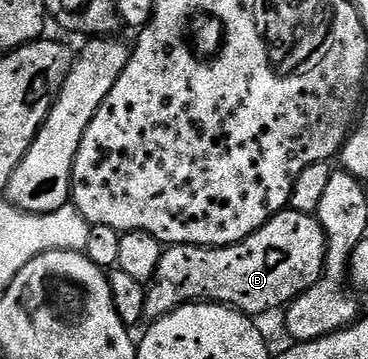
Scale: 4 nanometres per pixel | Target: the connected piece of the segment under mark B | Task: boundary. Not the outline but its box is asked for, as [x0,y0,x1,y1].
[145,210,326,322]

